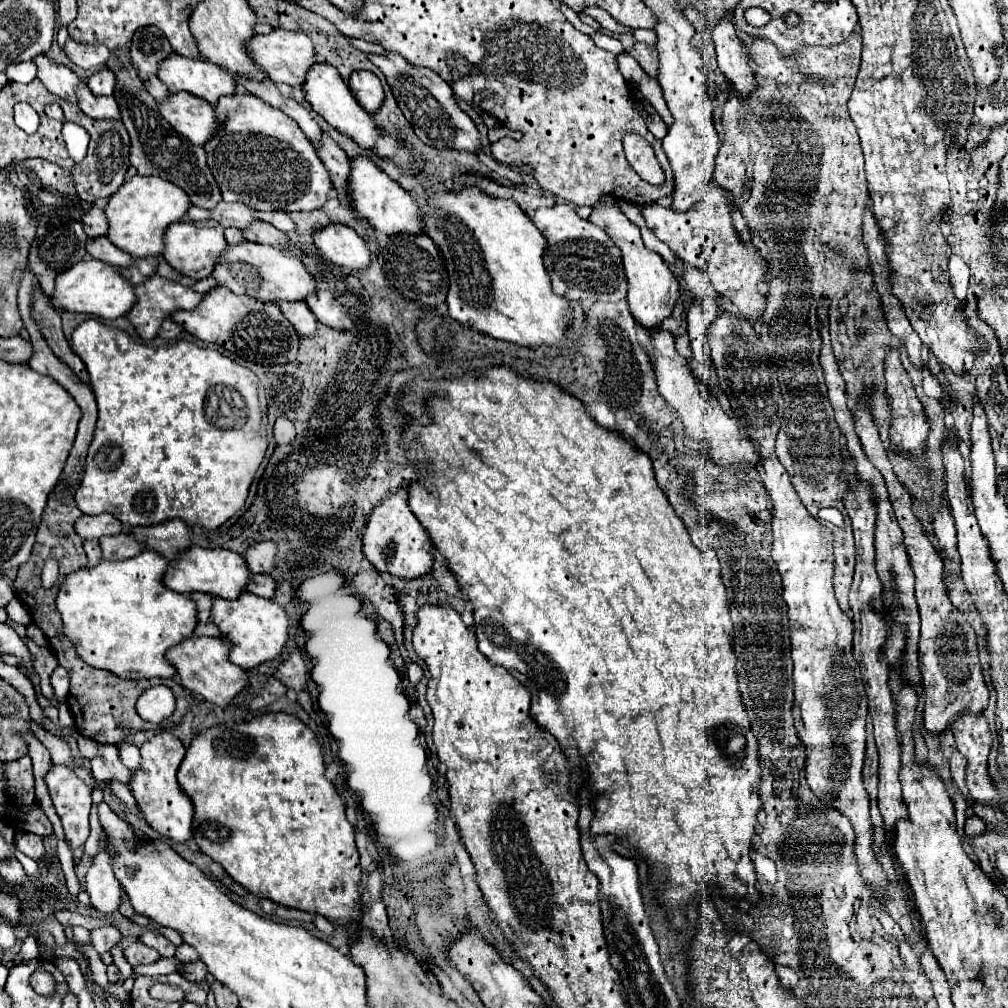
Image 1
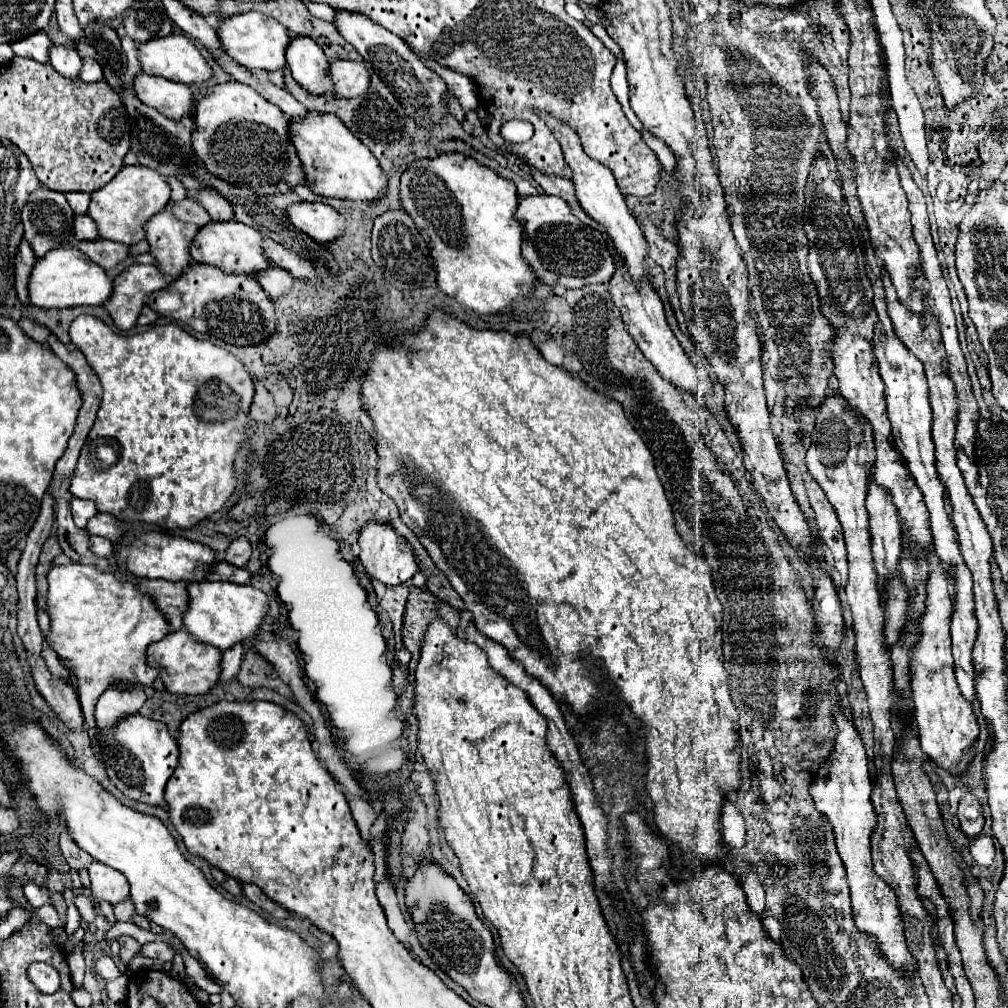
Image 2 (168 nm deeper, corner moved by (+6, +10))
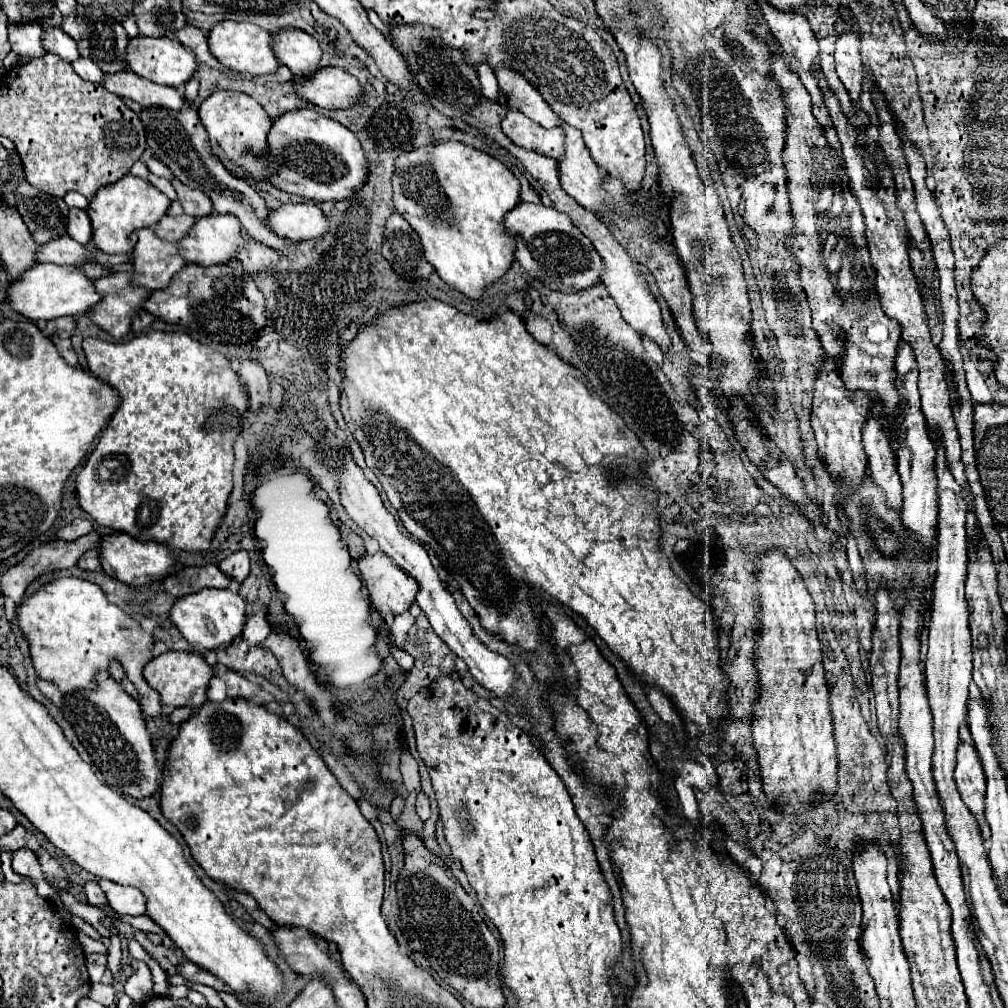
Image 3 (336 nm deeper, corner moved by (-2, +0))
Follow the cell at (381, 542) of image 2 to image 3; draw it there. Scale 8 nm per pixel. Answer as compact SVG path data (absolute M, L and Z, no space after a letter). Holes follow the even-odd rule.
M377 551L369 559L359 559L359 571L369 589L371 603L381 615L387 611L399 615L415 603L415 595L419 593L417 581L383 551Z

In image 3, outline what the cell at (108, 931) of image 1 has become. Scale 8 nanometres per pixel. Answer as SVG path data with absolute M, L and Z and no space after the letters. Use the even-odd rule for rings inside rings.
M134 959L131 963L134 973L125 983L125 993L137 1003L143 1005L147 999L151 999L153 993L153 981L151 981L151 971L143 961Z

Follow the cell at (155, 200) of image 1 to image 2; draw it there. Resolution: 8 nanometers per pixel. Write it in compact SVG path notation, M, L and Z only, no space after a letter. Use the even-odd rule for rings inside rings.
M141 165L135 167L123 167L111 183L107 183L103 189L97 189L91 193L91 205L89 215L97 223L97 231L103 239L111 239L117 243L133 245L145 239L143 225L145 221L159 213L169 203L169 185L165 177L155 173L153 169L143 169Z

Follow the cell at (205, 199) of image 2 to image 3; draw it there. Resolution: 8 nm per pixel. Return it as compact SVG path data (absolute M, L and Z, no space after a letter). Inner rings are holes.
M179 179L173 181L173 187L175 187L175 191L179 195L179 201L181 201L187 215L191 215L195 219L201 219L201 217L207 217L207 215L215 213L211 199L207 199L207 195L203 195L203 191L189 189Z

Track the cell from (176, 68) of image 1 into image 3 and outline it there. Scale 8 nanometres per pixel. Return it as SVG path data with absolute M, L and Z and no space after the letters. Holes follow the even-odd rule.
M135 37L129 41L127 47L127 63L133 73L139 77L145 77L159 85L169 85L175 89L181 89L191 77L197 73L197 59L195 53L183 47L177 39L163 37L163 39L151 39L151 37Z

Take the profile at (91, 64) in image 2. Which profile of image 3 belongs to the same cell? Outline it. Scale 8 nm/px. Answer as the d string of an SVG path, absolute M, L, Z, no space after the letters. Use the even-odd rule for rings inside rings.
M79 57L75 63L73 63L73 69L79 73L81 79L85 81L91 81L91 83L103 83L105 81L105 73L91 61L91 59L85 59L85 57Z

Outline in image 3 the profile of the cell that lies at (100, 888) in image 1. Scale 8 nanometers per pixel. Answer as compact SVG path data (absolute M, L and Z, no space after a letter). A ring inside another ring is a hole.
M99 879L99 887L103 889L109 905L117 913L125 915L145 915L145 897L139 889L135 887L123 887L119 883Z

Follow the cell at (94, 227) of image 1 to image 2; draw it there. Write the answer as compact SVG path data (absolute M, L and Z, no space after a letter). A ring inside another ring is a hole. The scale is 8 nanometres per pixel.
M73 191L73 193L65 193L71 209L75 213L87 213L87 207L89 207L89 195L87 193L79 193L79 191Z

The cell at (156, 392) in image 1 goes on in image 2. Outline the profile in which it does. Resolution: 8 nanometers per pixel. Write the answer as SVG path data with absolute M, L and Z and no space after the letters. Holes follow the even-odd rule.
M79 315L71 323L69 337L83 351L83 355L87 357L87 363L95 369L95 373L99 375L101 385L103 385L103 399L101 399L101 407L99 407L99 413L97 413L97 421L95 421L91 433L87 435L87 441L81 449L79 463L75 467L75 475L71 479L71 487L69 487L71 495L79 497L79 499L95 501L97 511L119 517L119 521L123 521L123 523L129 523L129 525L157 525L161 529L187 529L195 523L199 523L201 519L213 515L215 511L219 511L235 489L233 461L235 461L235 457L241 449L241 441L245 437L245 425L249 421L247 413L249 413L253 393L255 393L253 379L247 373L245 365L235 355L231 355L229 351L213 345L211 341L195 339L193 335L189 335L187 331L183 331L181 327L177 327L173 323L171 325L155 325L151 329L147 329L145 333L117 335L101 319L91 317L91 315Z

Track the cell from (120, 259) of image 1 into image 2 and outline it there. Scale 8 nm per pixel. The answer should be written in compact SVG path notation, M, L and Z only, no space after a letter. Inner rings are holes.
M75 215L75 237L77 239L83 239L83 241L93 241L93 239L99 239L99 233L97 233L97 227L95 227L95 221L89 217L89 215Z

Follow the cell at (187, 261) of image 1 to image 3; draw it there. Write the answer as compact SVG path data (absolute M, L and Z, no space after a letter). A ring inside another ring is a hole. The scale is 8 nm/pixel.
M151 227L131 233L133 241L133 265L135 283L149 287L151 291L167 289L173 275L179 273L187 263L179 255L177 243L157 237Z

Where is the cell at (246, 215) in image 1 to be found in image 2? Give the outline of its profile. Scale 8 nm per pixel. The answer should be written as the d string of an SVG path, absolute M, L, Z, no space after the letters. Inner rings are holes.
M183 199L183 201L179 201L179 205L173 205L171 213L175 217L179 217L179 221L185 221L185 223L207 225L211 221L211 217L207 213L203 213L203 207L191 199Z

